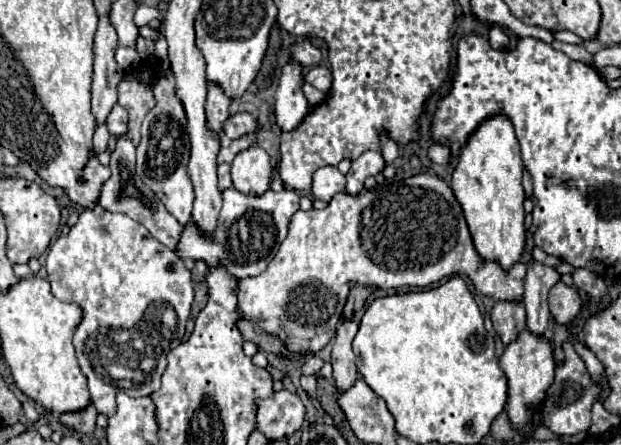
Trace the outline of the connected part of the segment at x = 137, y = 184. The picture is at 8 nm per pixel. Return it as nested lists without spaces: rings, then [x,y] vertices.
[[[120,137],[118,143],[116,143],[116,149],[110,157],[110,171],[112,171],[112,177],[104,183],[102,187],[102,193],[100,193],[100,205],[112,213],[124,213],[128,215],[130,219],[138,221],[140,225],[144,225],[152,237],[156,237],[162,245],[166,245],[168,249],[176,251],[176,241],[180,241],[180,229],[184,229],[176,217],[172,217],[166,207],[162,205],[162,201],[156,197],[156,193],[152,193],[152,189],[148,189],[140,177],[136,175],[134,171],[134,165],[136,165],[136,155],[134,155],[134,145],[126,139],[126,137]]]

